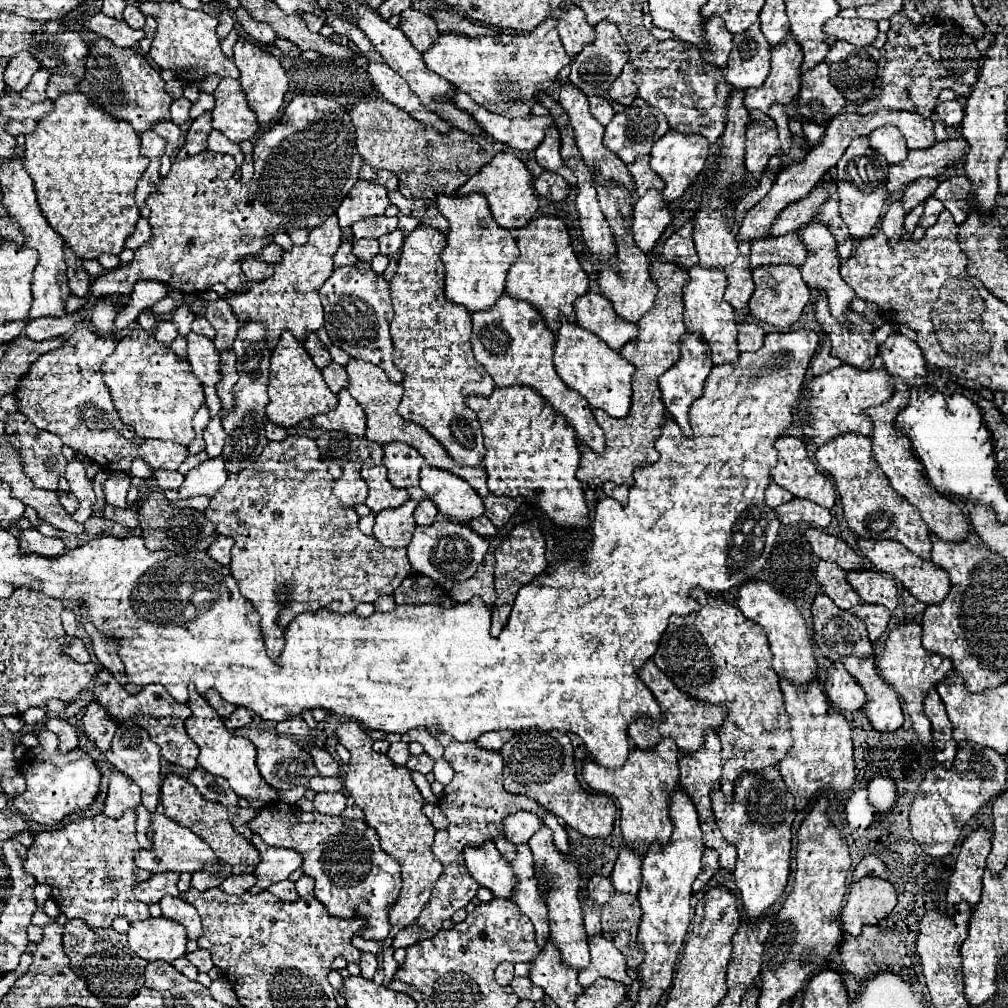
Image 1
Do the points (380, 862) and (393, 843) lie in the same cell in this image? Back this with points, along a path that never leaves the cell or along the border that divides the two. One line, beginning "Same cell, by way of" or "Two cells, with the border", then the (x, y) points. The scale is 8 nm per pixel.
Two cells, with the border (363, 820), (376, 830), (380, 847), (399, 863), (399, 872), (401, 873), (400, 898), (390, 911), (392, 928), (388, 938), (382, 941)

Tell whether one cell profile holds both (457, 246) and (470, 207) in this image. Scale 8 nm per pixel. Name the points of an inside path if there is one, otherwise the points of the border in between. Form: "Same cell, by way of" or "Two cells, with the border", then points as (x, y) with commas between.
Same cell, by way of (467, 227)

